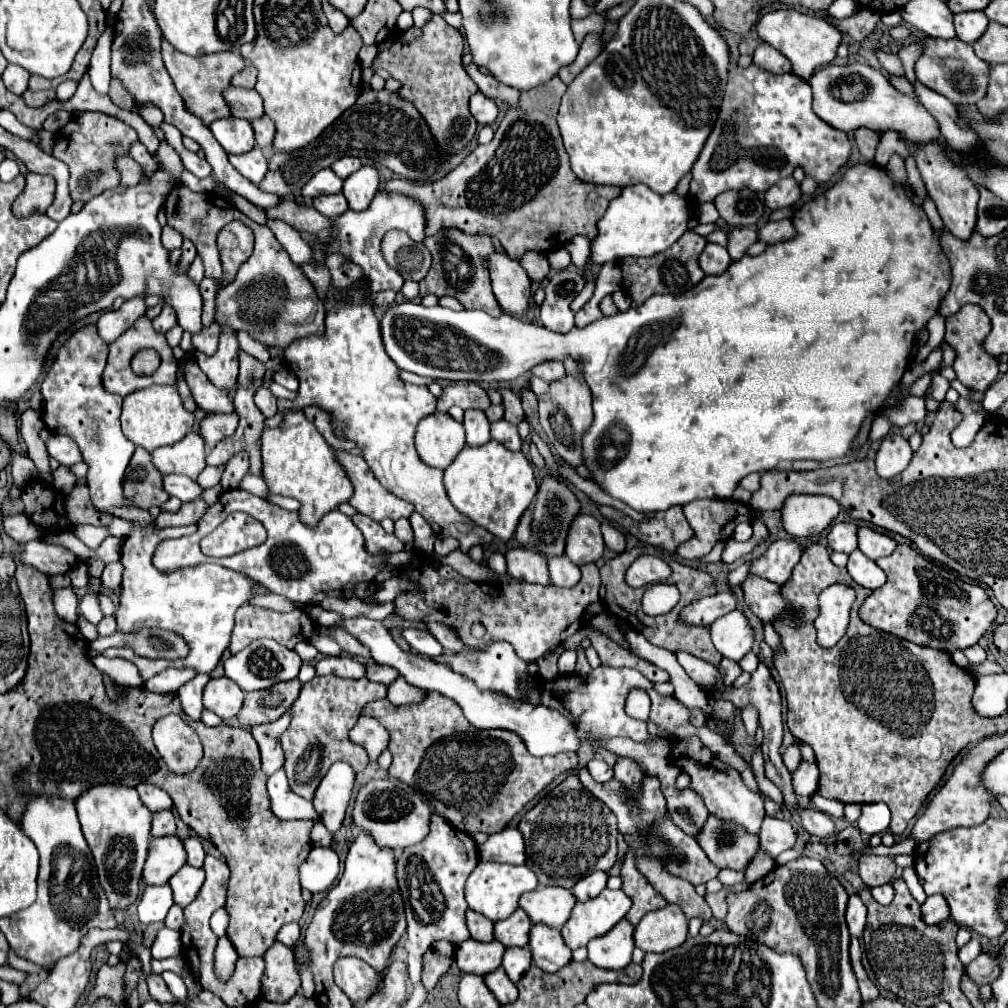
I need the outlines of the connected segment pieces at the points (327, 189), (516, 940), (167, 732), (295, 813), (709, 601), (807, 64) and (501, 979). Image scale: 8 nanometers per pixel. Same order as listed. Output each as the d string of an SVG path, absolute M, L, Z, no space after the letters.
M320 169L304 187L302 187L302 195L304 197L318 197L318 195L324 195L324 193L340 193L342 191L342 185L344 181L340 177L336 177L332 173L332 169Z
M516 909L508 919L494 923L494 937L502 941L504 947L524 947L528 945L530 919L522 909Z
M162 717L152 735L158 753L174 773L190 773L202 759L200 737L182 717Z
M278 769L268 779L268 793L272 801L272 811L282 819L312 819L318 821L320 815L316 813L314 805L298 795L292 793L284 769Z
M722 591L722 593L716 593L714 597L698 599L694 605L690 605L690 609L684 609L682 611L682 621L710 625L718 617L736 609L736 603L738 603L738 599L736 599L734 593Z
M776 9L776 11L764 13L756 25L756 31L762 41L770 43L784 57L788 57L792 63L792 71L806 81L812 77L814 69L832 63L832 59L836 57L838 45L842 43L842 33L832 23L828 23L818 15L802 13L798 9Z
M498 967L498 969L492 971L492 973L486 973L486 975L484 975L484 981L486 981L488 989L494 993L494 997L496 997L502 1005L506 1005L506 1003L518 999L518 989L516 989L516 985L508 979L508 975L506 975L506 971L504 971L502 967Z

